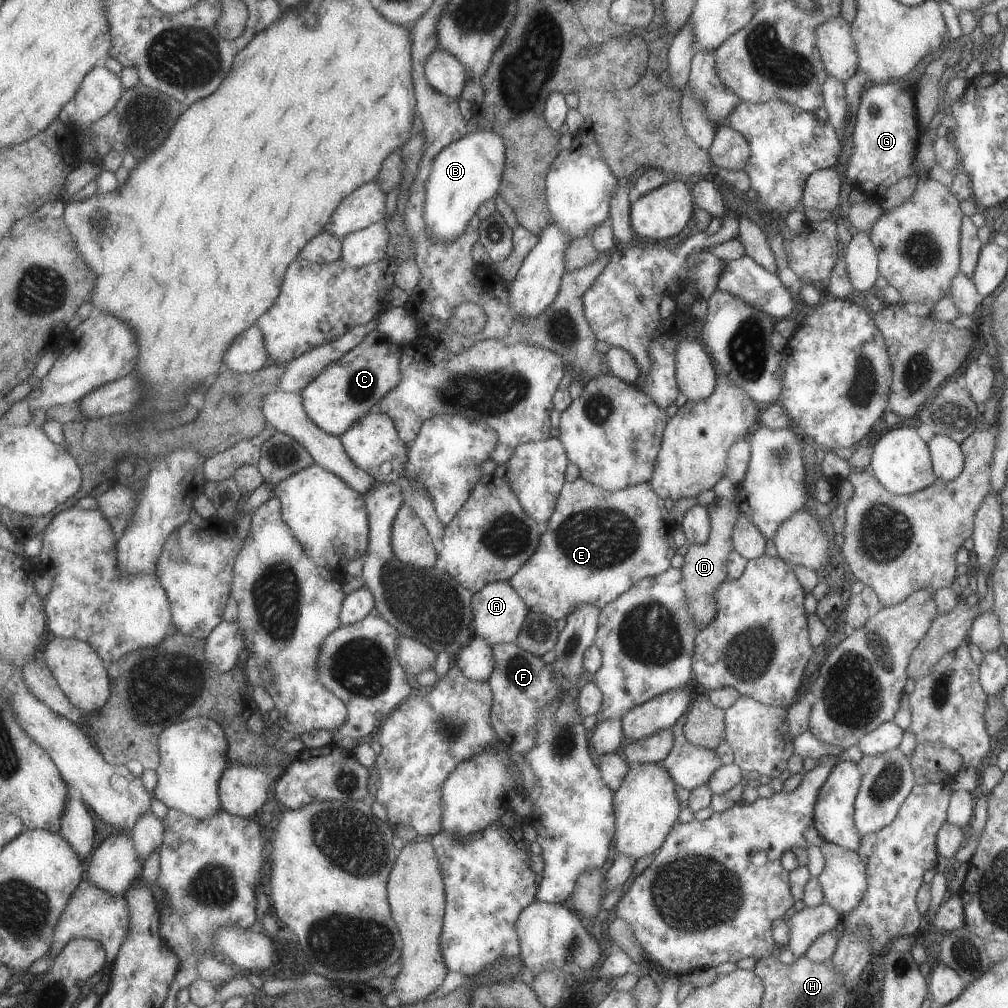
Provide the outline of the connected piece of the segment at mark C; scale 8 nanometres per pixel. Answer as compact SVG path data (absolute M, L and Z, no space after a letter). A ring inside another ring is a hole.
M375 330L341 360L330 364L302 391L305 408L312 421L326 433L340 437L351 430L356 422L377 409L380 400L401 380L402 348L403 344Z

